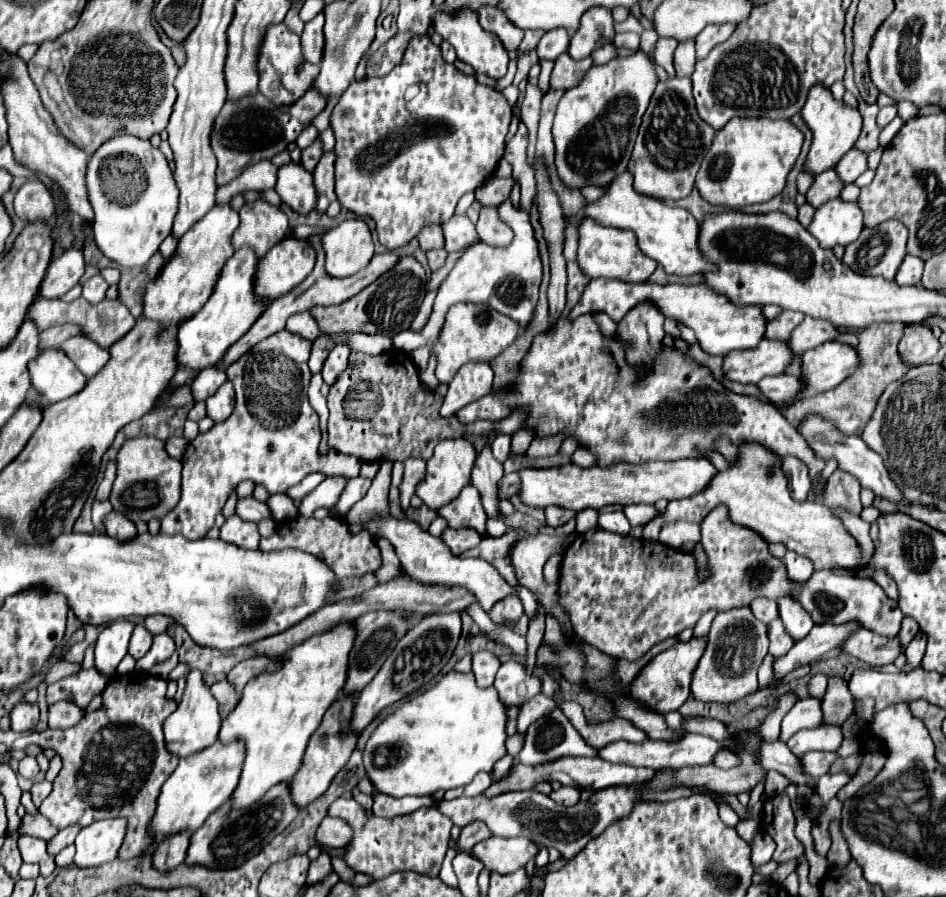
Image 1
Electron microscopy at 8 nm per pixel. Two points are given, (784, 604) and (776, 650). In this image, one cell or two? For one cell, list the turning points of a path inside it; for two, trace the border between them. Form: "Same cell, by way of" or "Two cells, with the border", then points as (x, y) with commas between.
Two cells, with the border (780, 619), (783, 622), (783, 625), (785, 626), (787, 633), (789, 633), (789, 635), (796, 642)

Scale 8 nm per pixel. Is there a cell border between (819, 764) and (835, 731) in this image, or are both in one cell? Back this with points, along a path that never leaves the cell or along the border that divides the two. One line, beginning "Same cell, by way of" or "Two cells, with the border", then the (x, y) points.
Two cells, with the border (800, 758), (803, 757), (803, 755), (809, 754), (811, 751), (816, 750), (836, 752)

